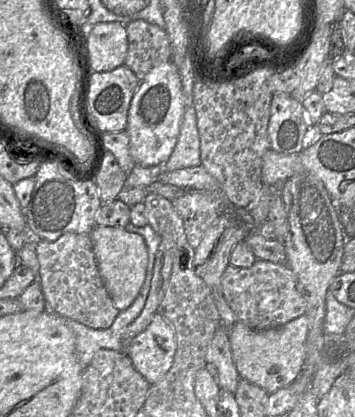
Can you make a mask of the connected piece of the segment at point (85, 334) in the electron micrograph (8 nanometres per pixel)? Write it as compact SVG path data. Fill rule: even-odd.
M149 262L146 278L133 303L119 311L112 325L107 329L93 329L72 319L65 319L75 336L75 349L78 361L86 368L93 355L100 349L123 350L123 335L126 329L142 312L150 290L153 262Z

